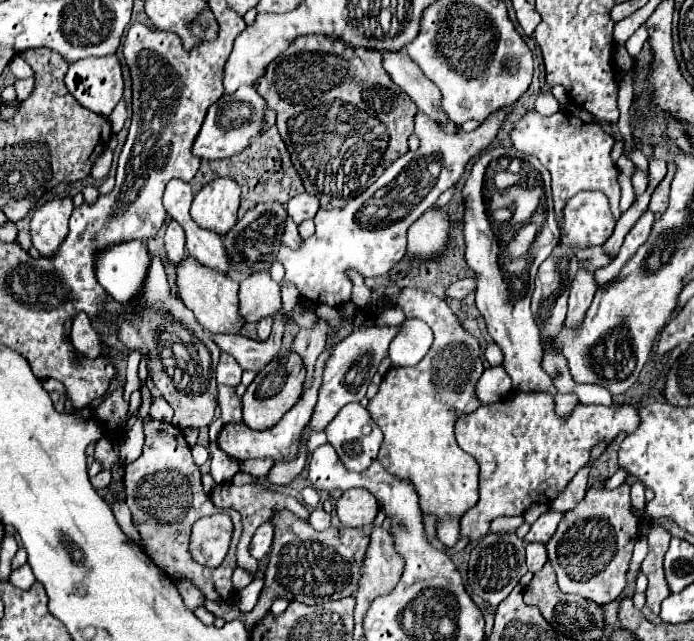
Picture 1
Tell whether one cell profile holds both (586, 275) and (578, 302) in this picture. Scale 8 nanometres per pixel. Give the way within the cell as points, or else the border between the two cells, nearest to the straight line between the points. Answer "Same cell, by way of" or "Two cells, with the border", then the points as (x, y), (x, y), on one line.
Same cell, by way of (580, 289)

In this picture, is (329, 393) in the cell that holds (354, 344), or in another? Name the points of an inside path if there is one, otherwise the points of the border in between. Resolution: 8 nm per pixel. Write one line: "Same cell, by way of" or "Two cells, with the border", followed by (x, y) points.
Same cell, by way of (330, 385)

